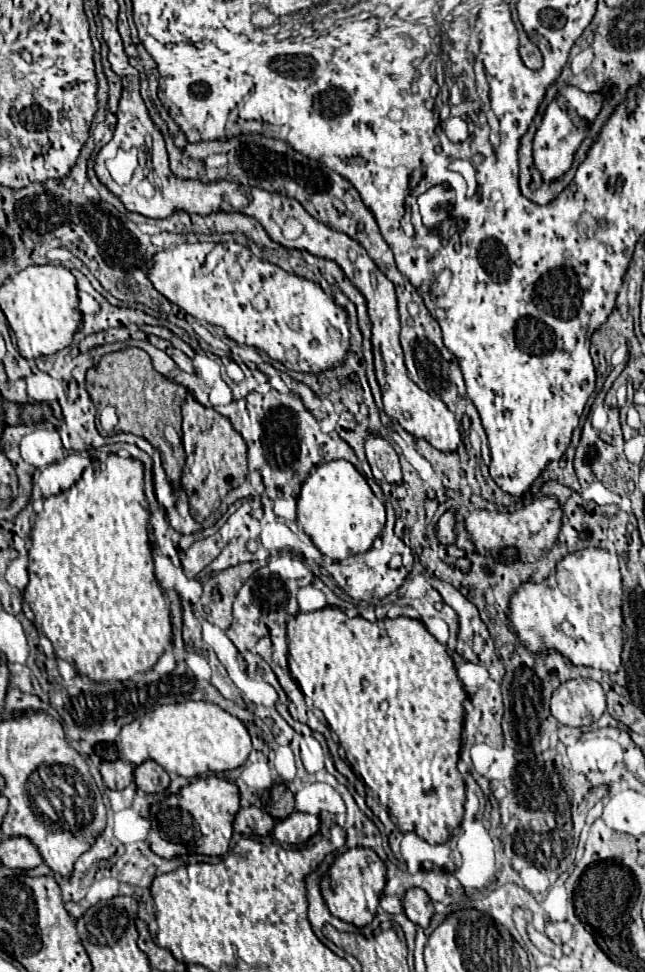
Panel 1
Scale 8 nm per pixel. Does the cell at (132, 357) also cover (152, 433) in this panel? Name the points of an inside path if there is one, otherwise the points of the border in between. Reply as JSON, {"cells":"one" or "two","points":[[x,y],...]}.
{"cells":"one","points":[[144,421]]}

